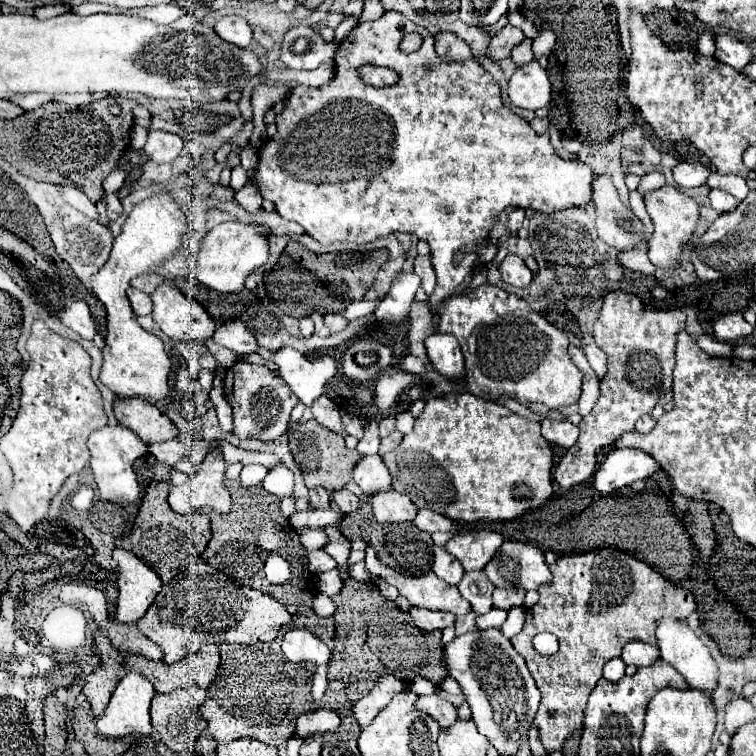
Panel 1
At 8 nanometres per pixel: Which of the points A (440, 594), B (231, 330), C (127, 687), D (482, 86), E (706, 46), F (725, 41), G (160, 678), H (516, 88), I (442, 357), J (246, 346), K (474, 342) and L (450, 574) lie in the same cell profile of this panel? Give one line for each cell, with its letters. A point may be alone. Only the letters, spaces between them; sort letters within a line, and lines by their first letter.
A
B J
C
D
E
F
G
H
I
K
L

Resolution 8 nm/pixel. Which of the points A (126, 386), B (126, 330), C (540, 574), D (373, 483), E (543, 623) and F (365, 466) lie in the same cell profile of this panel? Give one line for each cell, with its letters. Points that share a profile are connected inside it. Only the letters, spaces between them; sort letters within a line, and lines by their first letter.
A B
C
D F
E

